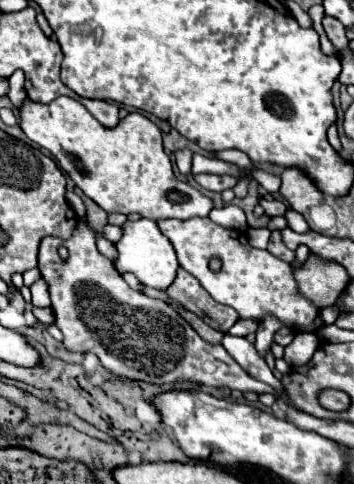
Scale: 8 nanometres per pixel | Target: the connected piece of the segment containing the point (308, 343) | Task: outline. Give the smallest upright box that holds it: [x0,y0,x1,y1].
[285,332,319,366]

